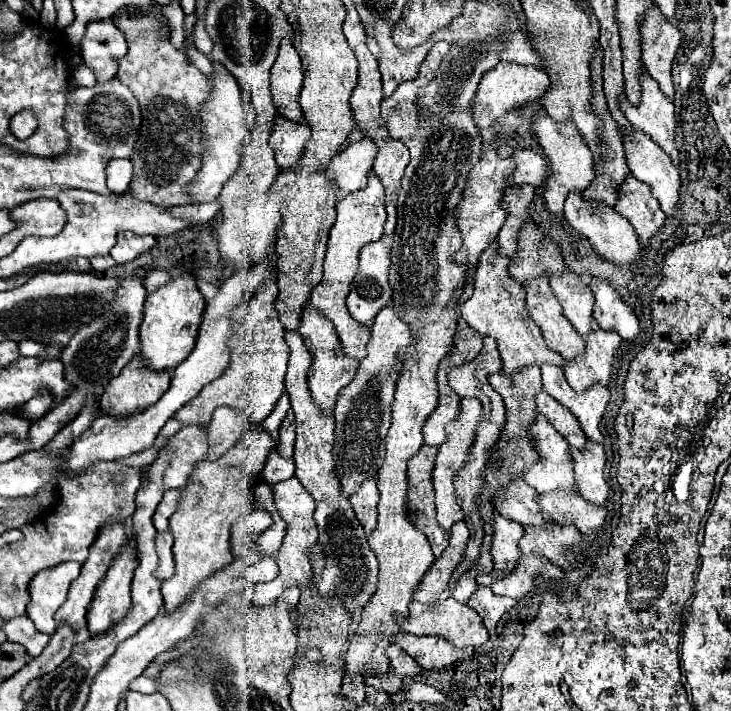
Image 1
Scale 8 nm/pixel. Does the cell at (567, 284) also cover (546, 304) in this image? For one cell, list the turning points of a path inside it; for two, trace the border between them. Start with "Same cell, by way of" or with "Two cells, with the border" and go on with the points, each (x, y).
Two cells, with the border (549, 280), (550, 287), (563, 309), (564, 317), (576, 329), (580, 337), (585, 340)

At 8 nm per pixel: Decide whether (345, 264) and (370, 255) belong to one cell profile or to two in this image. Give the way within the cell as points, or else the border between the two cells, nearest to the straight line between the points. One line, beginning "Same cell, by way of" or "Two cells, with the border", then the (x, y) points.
Two cells, with the border (370, 325), (357, 324), (357, 321), (348, 311), (346, 299), (348, 298), (352, 281), (359, 269), (360, 251), (368, 243), (380, 240)

